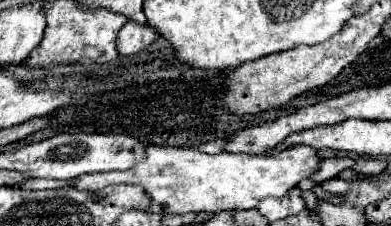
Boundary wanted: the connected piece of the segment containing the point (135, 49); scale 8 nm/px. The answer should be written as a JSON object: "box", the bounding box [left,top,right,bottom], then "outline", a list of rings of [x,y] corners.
{"box":[117,20,155,56],"outline":[[[131,20],[119,30],[117,50],[121,56],[135,56],[143,52],[155,40],[155,30],[147,24],[131,24]]]}

